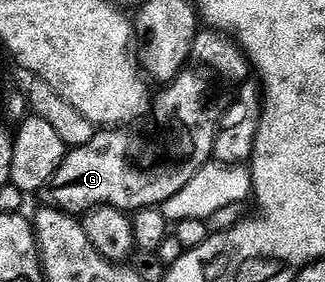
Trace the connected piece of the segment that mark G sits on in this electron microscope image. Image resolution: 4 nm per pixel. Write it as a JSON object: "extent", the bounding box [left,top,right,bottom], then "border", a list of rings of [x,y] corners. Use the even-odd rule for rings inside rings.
{"extent":[47,70,226,214],"border":[[[183,70],[172,84],[162,87],[157,96],[157,128],[169,132],[173,140],[181,136],[169,148],[169,157],[156,168],[153,164],[141,165],[141,148],[135,141],[125,144],[124,131],[101,130],[83,146],[72,149],[66,155],[59,170],[51,178],[47,195],[52,207],[70,214],[84,214],[93,208],[120,208],[132,214],[139,208],[155,208],[179,194],[204,164],[213,160],[213,147],[221,119],[225,117],[226,105],[218,108],[209,104],[214,94],[206,94],[208,79],[199,78],[190,70]]]}

